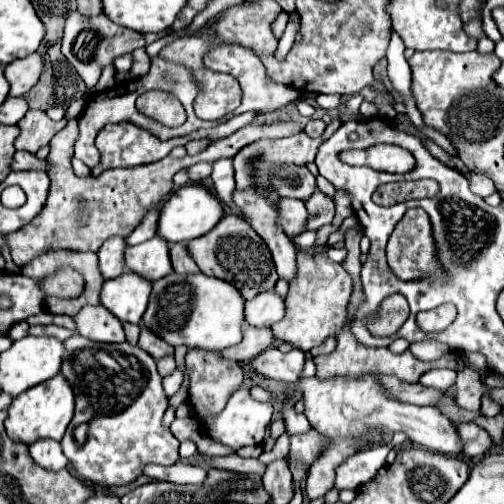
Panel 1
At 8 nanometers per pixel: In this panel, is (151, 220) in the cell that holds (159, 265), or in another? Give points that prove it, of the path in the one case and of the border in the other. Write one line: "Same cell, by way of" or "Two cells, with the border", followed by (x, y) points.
Two cells, with the border (128, 246), (144, 243), (145, 241), (148, 241), (149, 239), (152, 239), (156, 236)

